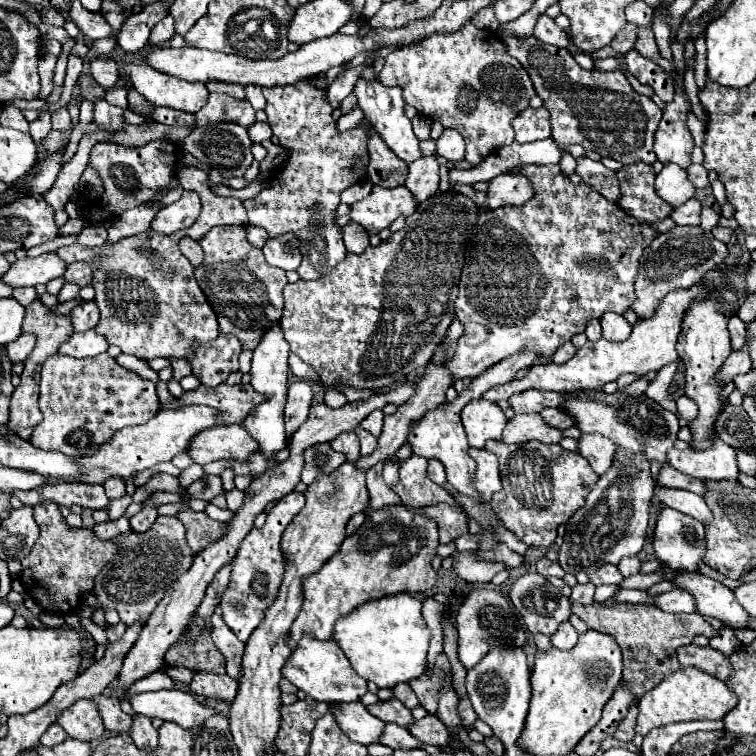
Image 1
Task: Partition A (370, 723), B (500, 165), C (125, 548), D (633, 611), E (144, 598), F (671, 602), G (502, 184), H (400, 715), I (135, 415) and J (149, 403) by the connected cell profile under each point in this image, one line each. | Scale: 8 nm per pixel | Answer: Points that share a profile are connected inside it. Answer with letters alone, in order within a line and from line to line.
A
B
C E
D
F
G
H
I J

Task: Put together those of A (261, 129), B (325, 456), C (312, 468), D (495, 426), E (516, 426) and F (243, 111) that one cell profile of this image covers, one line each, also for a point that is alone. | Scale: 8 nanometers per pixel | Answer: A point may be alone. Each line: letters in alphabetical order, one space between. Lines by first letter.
A
B C
D
E
F

